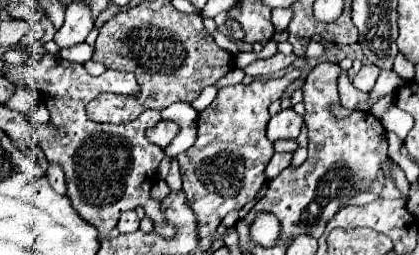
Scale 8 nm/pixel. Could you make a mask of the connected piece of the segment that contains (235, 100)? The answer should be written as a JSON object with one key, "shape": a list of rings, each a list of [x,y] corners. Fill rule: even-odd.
{"shape":[[[295,69],[285,73],[281,79],[255,79],[251,85],[239,83],[235,87],[225,87],[217,93],[213,103],[199,113],[197,141],[185,153],[177,155],[183,193],[195,213],[199,239],[211,235],[229,211],[241,209],[259,193],[265,183],[263,171],[275,153],[271,141],[265,137],[265,127],[271,119],[267,107],[281,99],[285,89],[301,77],[301,69]]]}

